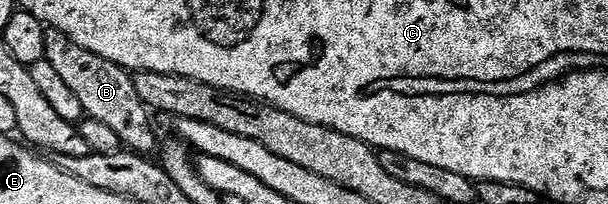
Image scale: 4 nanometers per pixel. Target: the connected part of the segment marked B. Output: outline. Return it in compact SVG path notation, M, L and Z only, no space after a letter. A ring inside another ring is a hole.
M52 29L46 32L45 61L56 66L57 74L67 82L68 88L72 88L80 100L83 115L100 120L100 124L108 124L108 128L120 136L125 149L147 156L159 149L160 138L150 127L151 111L147 110L144 100L140 100L131 71L112 64L112 60L104 60L104 56L96 56L96 52L88 52L88 48L80 48L80 44L73 42L67 34Z

